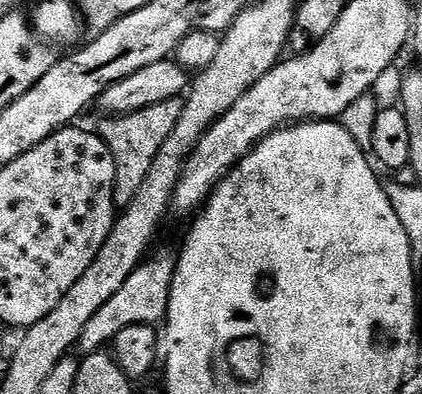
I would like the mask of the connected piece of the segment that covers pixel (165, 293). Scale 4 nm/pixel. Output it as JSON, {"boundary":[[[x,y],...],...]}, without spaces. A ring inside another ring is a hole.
{"boundary":[[[173,252],[156,253],[143,261],[136,271],[132,271],[132,275],[128,275],[128,283],[124,283],[124,287],[120,287],[120,291],[116,291],[116,295],[112,295],[112,299],[108,299],[108,303],[104,303],[104,307],[100,307],[100,311],[96,311],[92,319],[88,319],[88,327],[84,327],[80,340],[83,354],[99,352],[105,346],[102,344],[105,341],[106,344],[113,342],[114,337],[120,335],[120,331],[124,331],[124,327],[157,326],[165,322],[176,257]]]}

